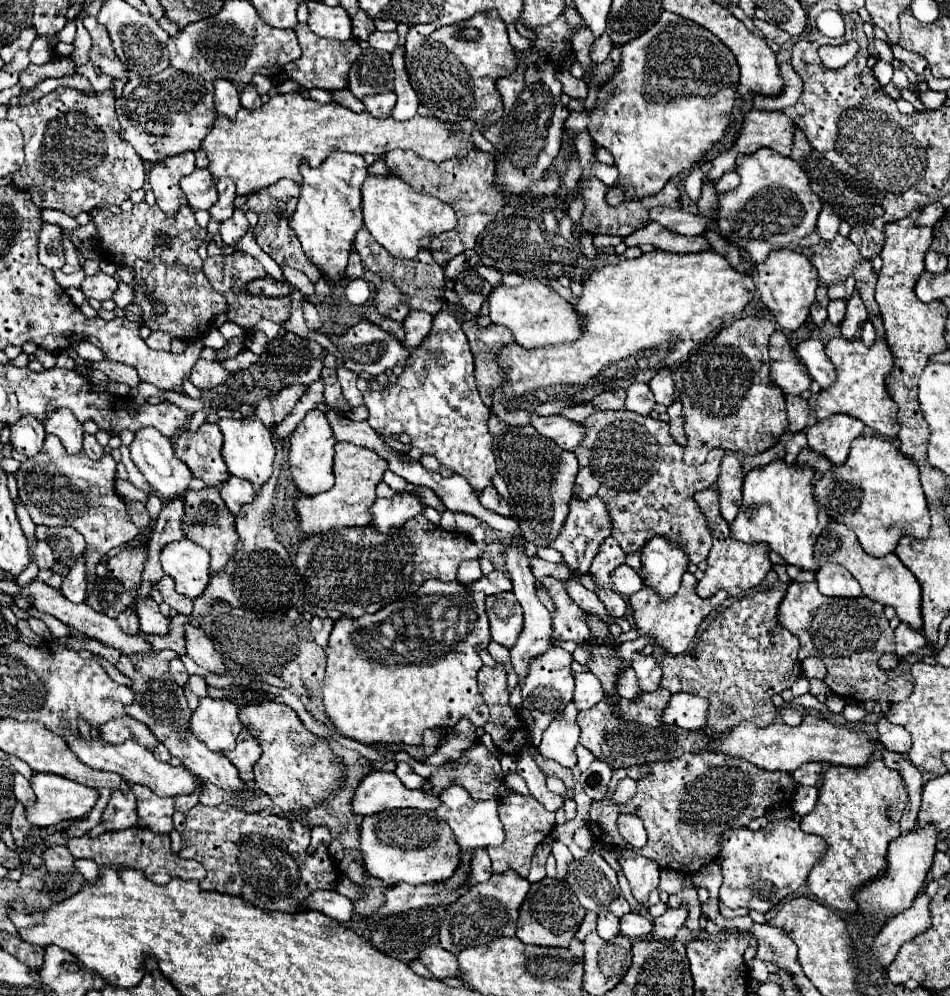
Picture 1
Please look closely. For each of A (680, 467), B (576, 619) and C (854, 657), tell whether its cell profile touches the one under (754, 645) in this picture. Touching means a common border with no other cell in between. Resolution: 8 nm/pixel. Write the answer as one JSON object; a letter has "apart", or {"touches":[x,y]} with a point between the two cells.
{"A":"apart","B":"apart","C":{"touches":[787,628]}}

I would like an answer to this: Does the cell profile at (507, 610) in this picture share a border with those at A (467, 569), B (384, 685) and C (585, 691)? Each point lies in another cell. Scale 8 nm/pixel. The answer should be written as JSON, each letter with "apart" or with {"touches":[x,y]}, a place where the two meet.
{"A":"apart","B":{"touches":[487,618]},"C":"apart"}

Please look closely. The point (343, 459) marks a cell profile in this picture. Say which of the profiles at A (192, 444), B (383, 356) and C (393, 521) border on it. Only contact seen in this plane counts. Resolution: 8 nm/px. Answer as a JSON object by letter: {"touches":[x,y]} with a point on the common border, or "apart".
{"A":"apart","B":"apart","C":{"touches":[369,510]}}

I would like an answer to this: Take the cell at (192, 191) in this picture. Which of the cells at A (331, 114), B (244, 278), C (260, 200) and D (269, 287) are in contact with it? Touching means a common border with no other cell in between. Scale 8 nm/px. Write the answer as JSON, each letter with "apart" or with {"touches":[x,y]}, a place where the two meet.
{"A":{"touches":[211,174]},"B":"apart","C":"apart","D":"apart"}

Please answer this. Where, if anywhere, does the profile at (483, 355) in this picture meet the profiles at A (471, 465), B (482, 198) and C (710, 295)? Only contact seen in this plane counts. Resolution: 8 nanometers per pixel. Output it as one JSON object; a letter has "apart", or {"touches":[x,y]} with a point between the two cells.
{"A":{"touches":[474,367]},"B":"apart","C":{"touches":[500,370]}}

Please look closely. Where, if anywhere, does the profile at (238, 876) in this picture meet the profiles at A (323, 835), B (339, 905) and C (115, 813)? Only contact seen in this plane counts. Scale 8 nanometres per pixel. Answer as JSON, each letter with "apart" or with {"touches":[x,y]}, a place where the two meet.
{"A":{"touches":[310,843]},"B":{"touches":[313,892]},"C":"apart"}

